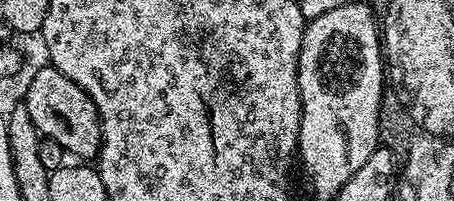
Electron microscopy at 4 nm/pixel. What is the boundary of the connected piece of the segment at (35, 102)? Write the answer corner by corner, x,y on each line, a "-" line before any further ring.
44,65
27,87
25,104
42,138
57,142
68,156
76,155
79,161
91,161
98,156
99,146
103,144
99,113
81,85
69,81
55,67

